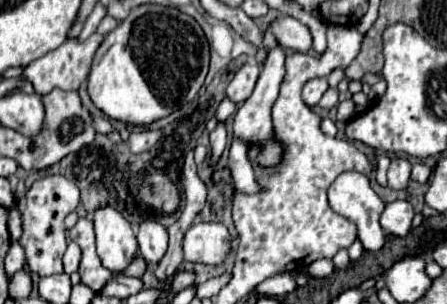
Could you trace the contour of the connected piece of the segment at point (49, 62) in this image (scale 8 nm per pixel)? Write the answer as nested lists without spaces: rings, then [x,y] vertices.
[[[93,33],[93,35],[91,35],[89,39],[85,39],[85,41],[79,41],[77,37],[71,37],[71,39],[67,39],[63,45],[59,45],[57,49],[45,53],[43,57],[39,57],[39,59],[35,59],[33,63],[29,63],[27,67],[23,67],[21,77],[27,79],[27,81],[33,85],[33,89],[35,89],[37,95],[47,95],[47,93],[53,91],[55,87],[59,87],[59,89],[63,89],[63,91],[77,91],[79,85],[81,85],[81,83],[87,79],[87,75],[89,75],[91,59],[93,59],[93,55],[95,55],[95,51],[97,51],[97,47],[99,47],[101,41],[103,41],[103,35],[99,35],[99,33]]]

